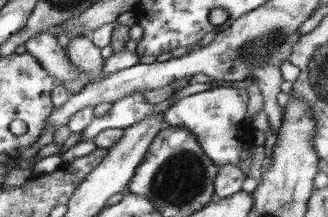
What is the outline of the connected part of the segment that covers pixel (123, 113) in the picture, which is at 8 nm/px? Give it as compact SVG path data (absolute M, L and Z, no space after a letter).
M142 91L129 97L124 97L112 104L112 108L107 115L93 118L90 125L81 132L81 139L93 140L99 132L106 129L123 129L133 125L135 122L139 123L155 109L157 109L157 105L149 105L145 101Z

